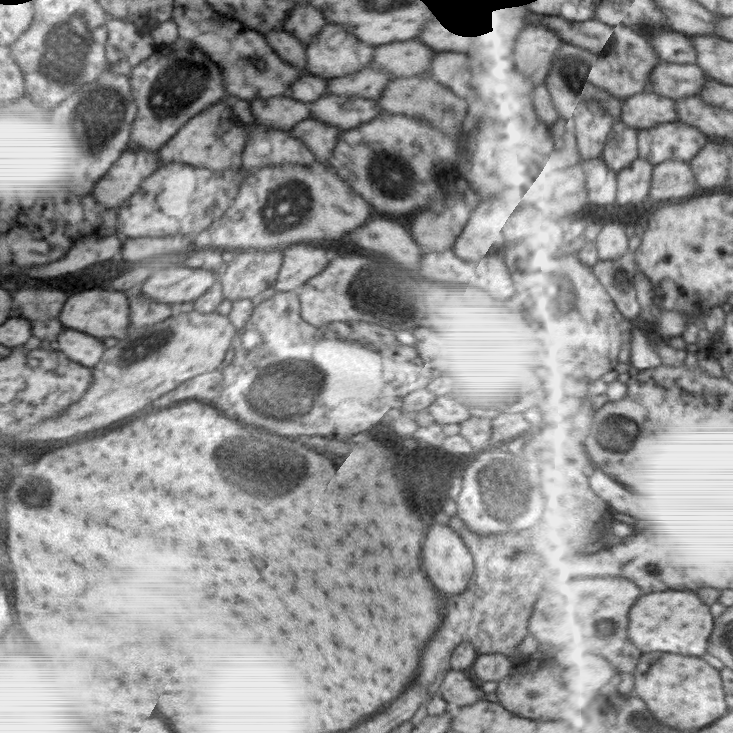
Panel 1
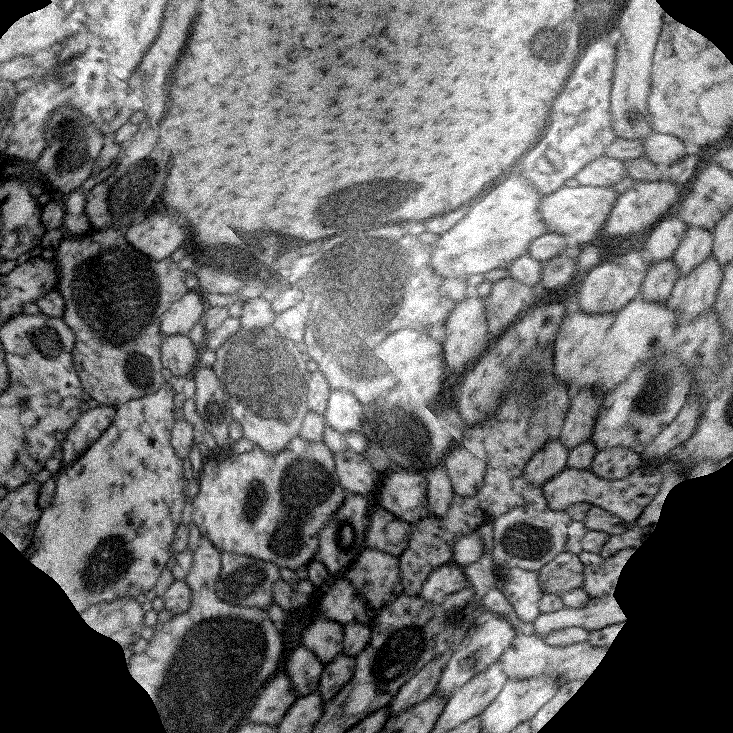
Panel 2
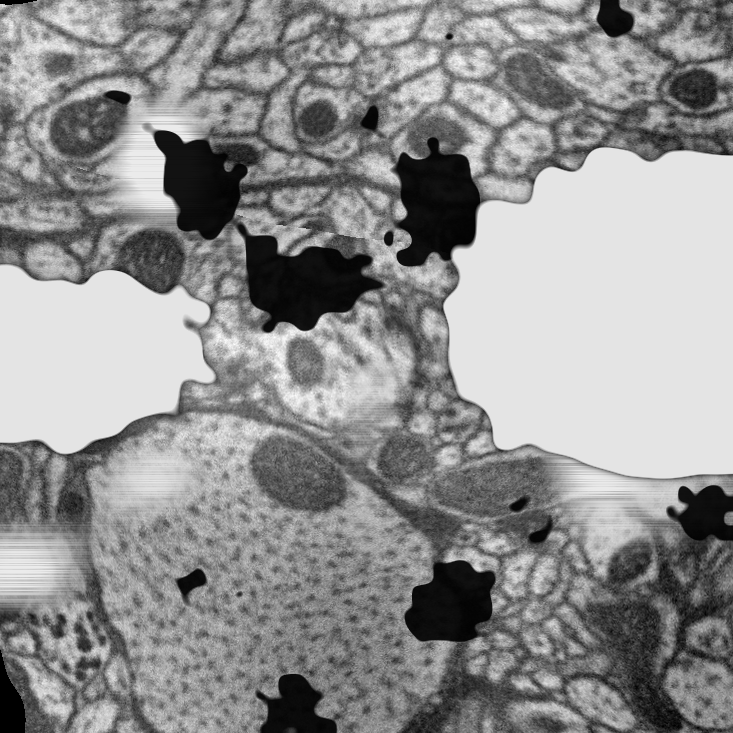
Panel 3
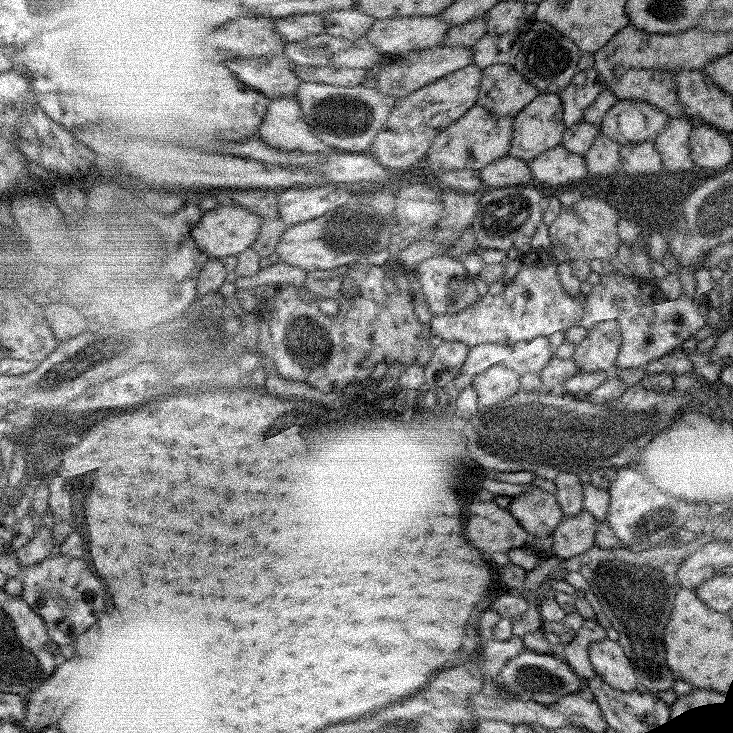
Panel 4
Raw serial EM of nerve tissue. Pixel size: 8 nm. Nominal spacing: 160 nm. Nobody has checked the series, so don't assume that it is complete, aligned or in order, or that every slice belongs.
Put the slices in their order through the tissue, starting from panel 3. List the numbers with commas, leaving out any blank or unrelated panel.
3, 4, 1, 2

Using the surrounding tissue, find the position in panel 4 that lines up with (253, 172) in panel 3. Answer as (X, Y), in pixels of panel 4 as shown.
(258, 161)

